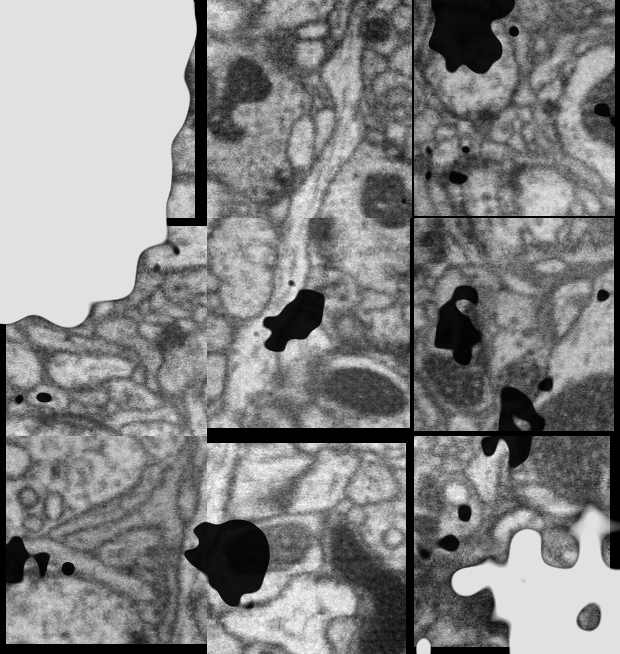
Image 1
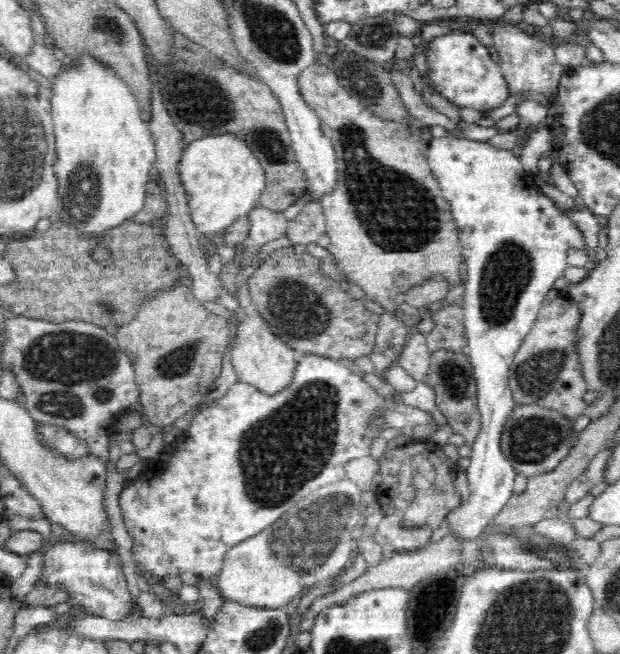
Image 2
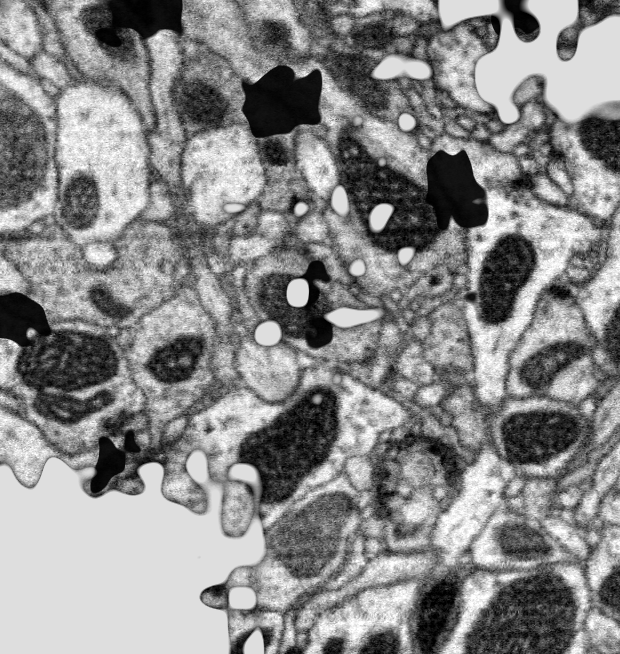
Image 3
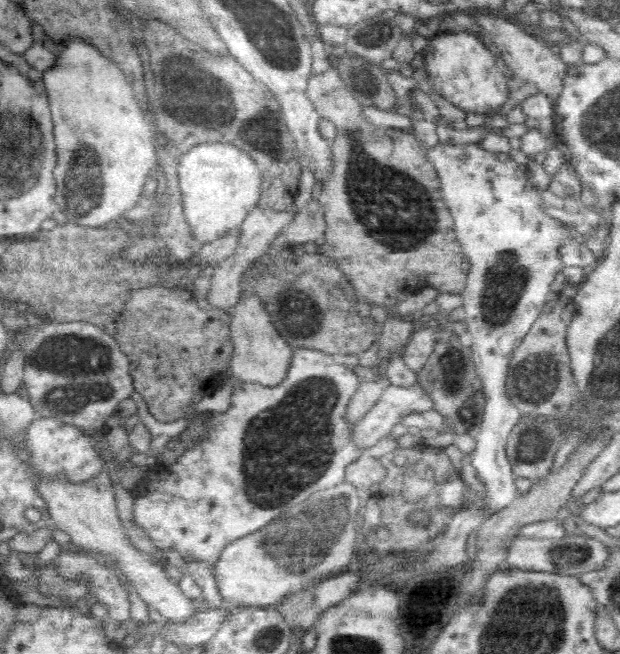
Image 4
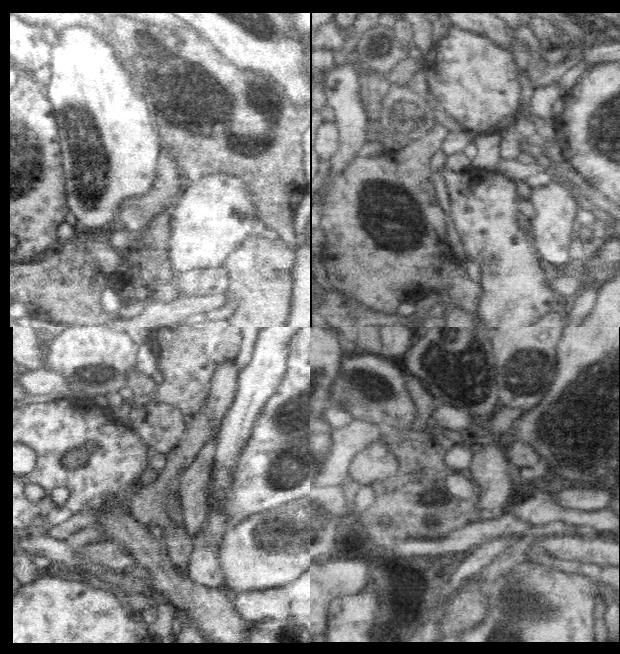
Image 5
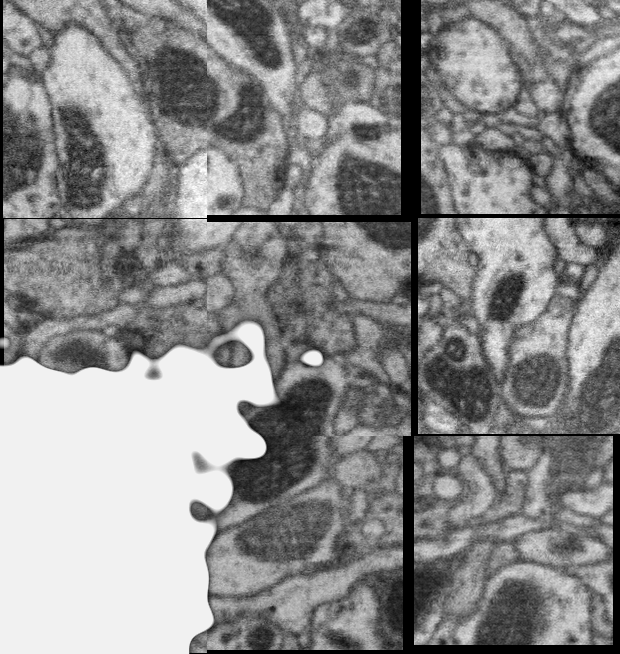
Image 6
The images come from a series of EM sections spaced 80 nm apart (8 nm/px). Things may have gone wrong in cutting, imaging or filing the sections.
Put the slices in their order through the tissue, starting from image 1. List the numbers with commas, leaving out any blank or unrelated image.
1, 5, 6, 4, 2, 3

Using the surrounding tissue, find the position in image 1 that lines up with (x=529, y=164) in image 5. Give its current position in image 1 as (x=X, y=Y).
(x=523, y=148)

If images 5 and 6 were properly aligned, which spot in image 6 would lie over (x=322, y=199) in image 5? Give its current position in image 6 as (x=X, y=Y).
(x=308, y=182)

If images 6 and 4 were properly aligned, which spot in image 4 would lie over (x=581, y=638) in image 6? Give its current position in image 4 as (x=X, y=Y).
(x=588, y=647)

